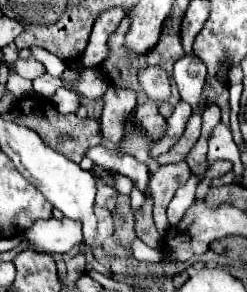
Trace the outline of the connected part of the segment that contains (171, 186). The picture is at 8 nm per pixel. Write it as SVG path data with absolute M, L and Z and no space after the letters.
M186 162L164 164L150 176L150 192L154 198L153 220L159 234L164 238L170 225L167 221L167 206L174 192L184 186L190 178L190 168Z

